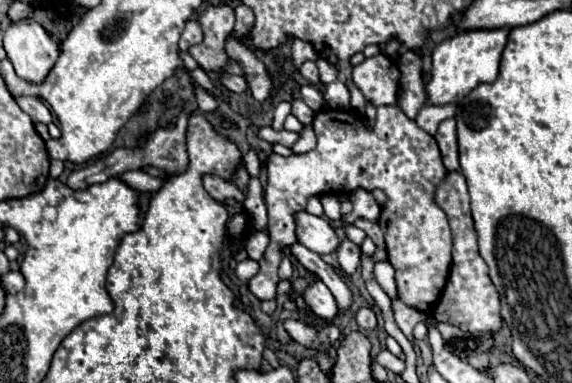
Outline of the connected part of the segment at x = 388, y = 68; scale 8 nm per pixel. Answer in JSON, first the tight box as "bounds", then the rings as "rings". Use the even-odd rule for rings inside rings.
{"bounds":[354,54,400,106],"rings":[[[384,54],[366,58],[362,64],[354,66],[354,84],[362,90],[364,98],[374,106],[394,106],[398,98],[400,70]]]}

